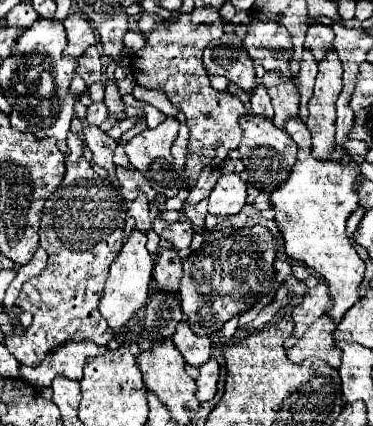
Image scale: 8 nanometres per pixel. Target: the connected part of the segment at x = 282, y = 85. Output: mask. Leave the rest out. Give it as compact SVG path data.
M266 72L262 84L268 88L268 94L272 98L272 106L274 106L272 122L276 124L276 128L284 128L284 124L292 116L298 116L298 102L300 102L298 90L290 80L288 82L280 80L278 72Z

